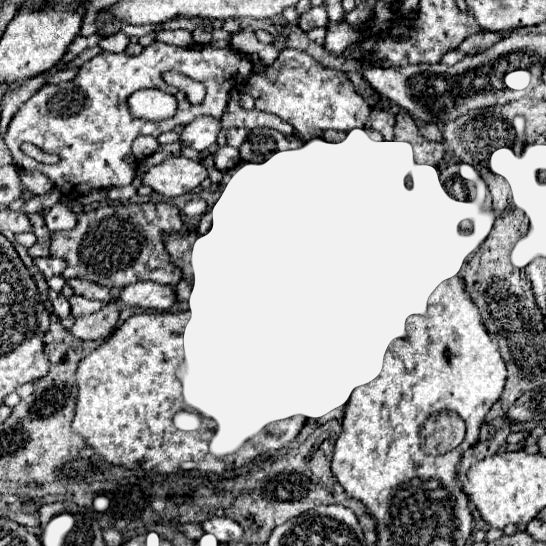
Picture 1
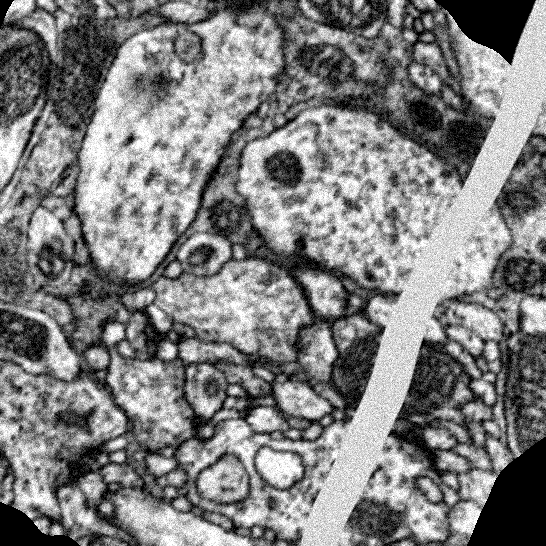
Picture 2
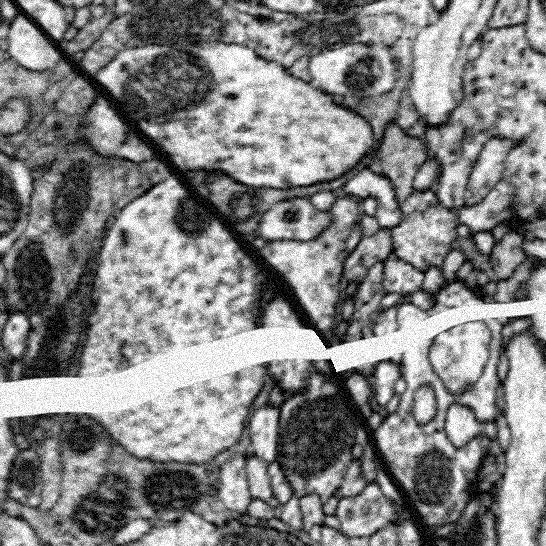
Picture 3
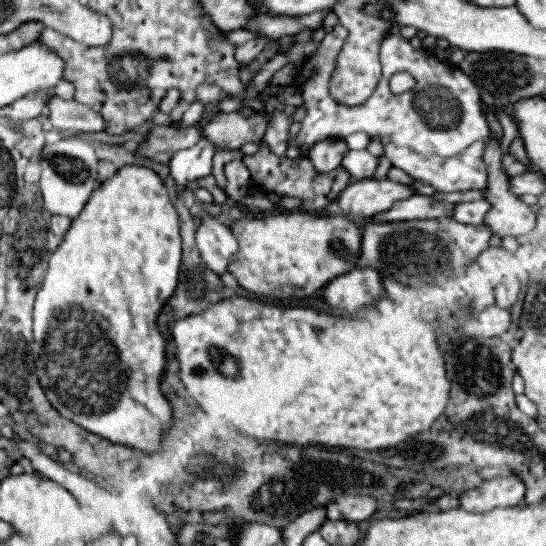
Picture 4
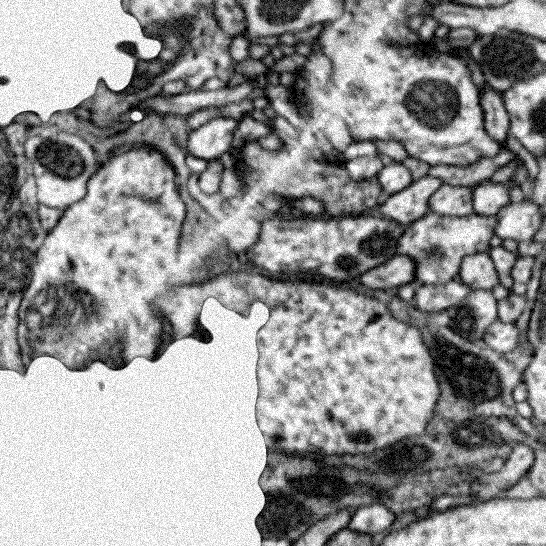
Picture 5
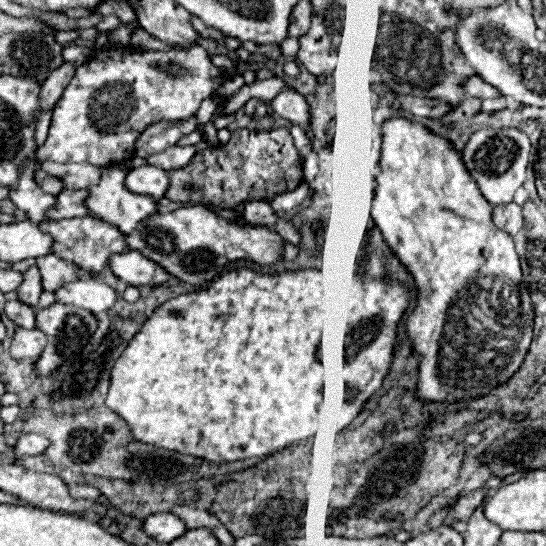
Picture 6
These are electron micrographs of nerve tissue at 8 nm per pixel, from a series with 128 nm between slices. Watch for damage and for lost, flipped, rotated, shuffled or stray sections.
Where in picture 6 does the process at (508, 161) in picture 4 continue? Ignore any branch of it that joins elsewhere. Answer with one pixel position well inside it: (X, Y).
(80, 175)

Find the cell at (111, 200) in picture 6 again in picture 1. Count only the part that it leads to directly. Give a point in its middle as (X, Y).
(176, 176)

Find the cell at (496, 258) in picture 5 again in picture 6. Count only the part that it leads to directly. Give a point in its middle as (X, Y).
(28, 292)

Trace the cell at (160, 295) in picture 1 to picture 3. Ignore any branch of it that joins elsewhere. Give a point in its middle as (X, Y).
(263, 426)

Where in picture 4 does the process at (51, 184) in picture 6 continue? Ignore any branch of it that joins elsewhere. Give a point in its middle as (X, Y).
(531, 183)

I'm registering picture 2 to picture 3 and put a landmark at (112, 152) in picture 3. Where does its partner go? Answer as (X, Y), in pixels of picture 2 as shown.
(257, 73)

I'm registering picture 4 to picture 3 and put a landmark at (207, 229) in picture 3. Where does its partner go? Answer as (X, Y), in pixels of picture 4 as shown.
(245, 359)

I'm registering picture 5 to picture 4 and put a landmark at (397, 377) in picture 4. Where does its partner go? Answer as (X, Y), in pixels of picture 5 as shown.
(393, 374)

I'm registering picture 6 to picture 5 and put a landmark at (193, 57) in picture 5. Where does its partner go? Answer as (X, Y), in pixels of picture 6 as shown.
(331, 51)

